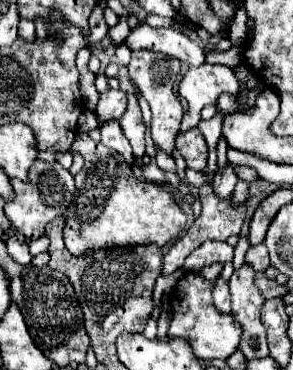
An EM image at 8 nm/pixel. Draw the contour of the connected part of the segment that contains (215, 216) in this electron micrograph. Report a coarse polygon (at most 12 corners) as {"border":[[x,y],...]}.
{"border":[[199,188],[201,216],[163,258],[173,274],[205,240],[237,236],[245,206]]}

